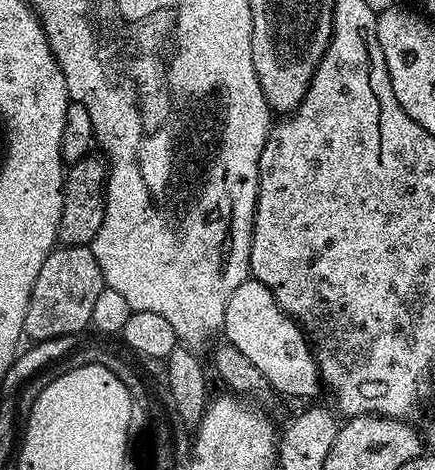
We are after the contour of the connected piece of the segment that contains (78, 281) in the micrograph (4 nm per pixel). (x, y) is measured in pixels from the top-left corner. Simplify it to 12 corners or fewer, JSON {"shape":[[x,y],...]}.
{"shape":[[91,247],[42,262],[24,319],[39,342],[91,325],[105,288]]}

